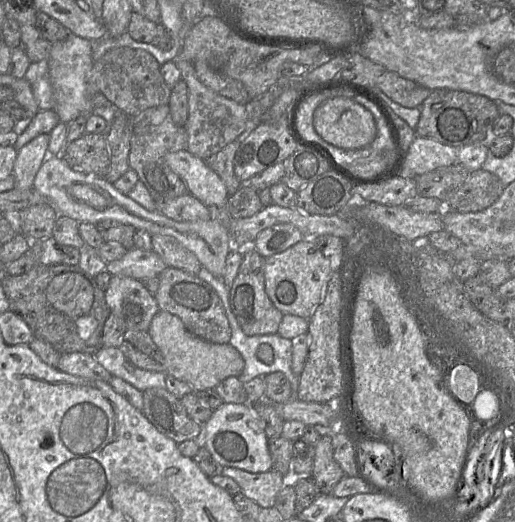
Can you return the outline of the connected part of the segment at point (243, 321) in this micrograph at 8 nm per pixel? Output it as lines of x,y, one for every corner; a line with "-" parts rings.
254,248
244,249
237,276
229,289
231,311
247,336
276,334
284,315
275,308
265,292
264,259

